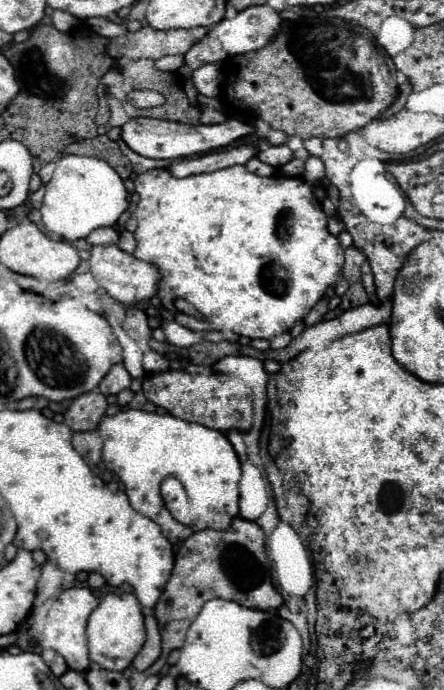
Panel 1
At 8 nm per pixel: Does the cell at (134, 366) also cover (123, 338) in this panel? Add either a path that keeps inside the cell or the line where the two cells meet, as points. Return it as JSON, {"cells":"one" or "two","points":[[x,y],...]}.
{"cells":"one","points":[[128,352]]}

